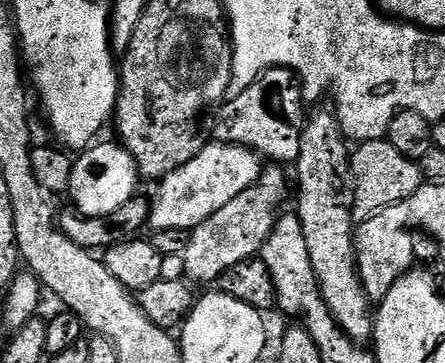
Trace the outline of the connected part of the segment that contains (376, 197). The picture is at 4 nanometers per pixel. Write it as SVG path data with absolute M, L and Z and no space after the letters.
M387 140L361 142L351 155L352 177L356 179L356 199L352 205L353 223L365 222L380 210L390 208L418 192L422 185L419 165L410 161L398 148L394 148Z

